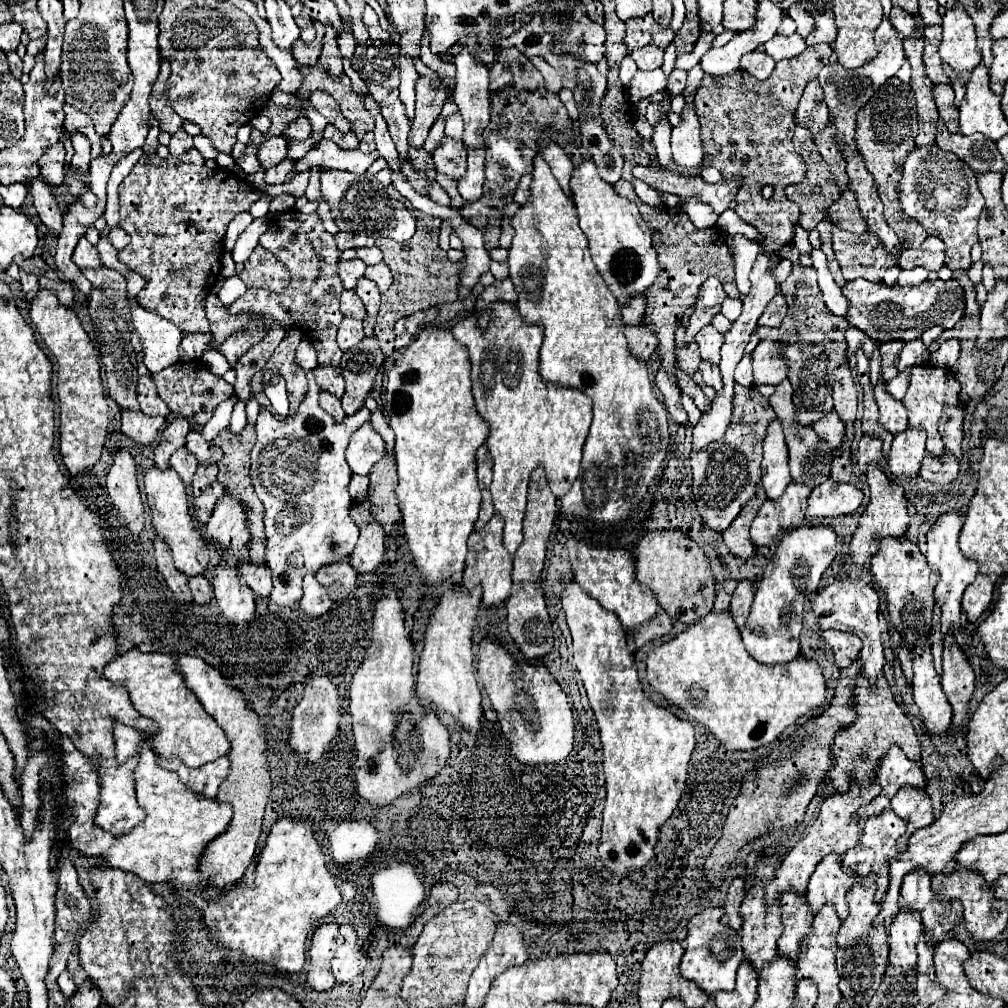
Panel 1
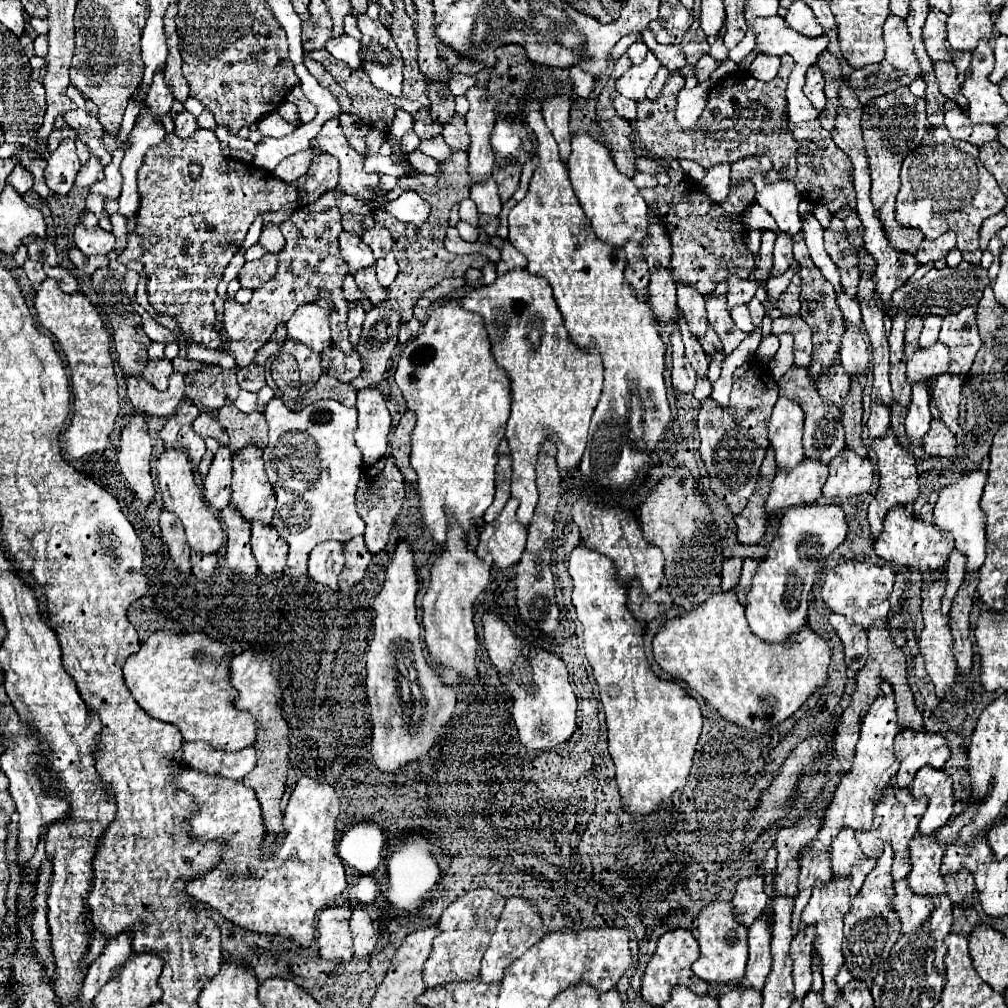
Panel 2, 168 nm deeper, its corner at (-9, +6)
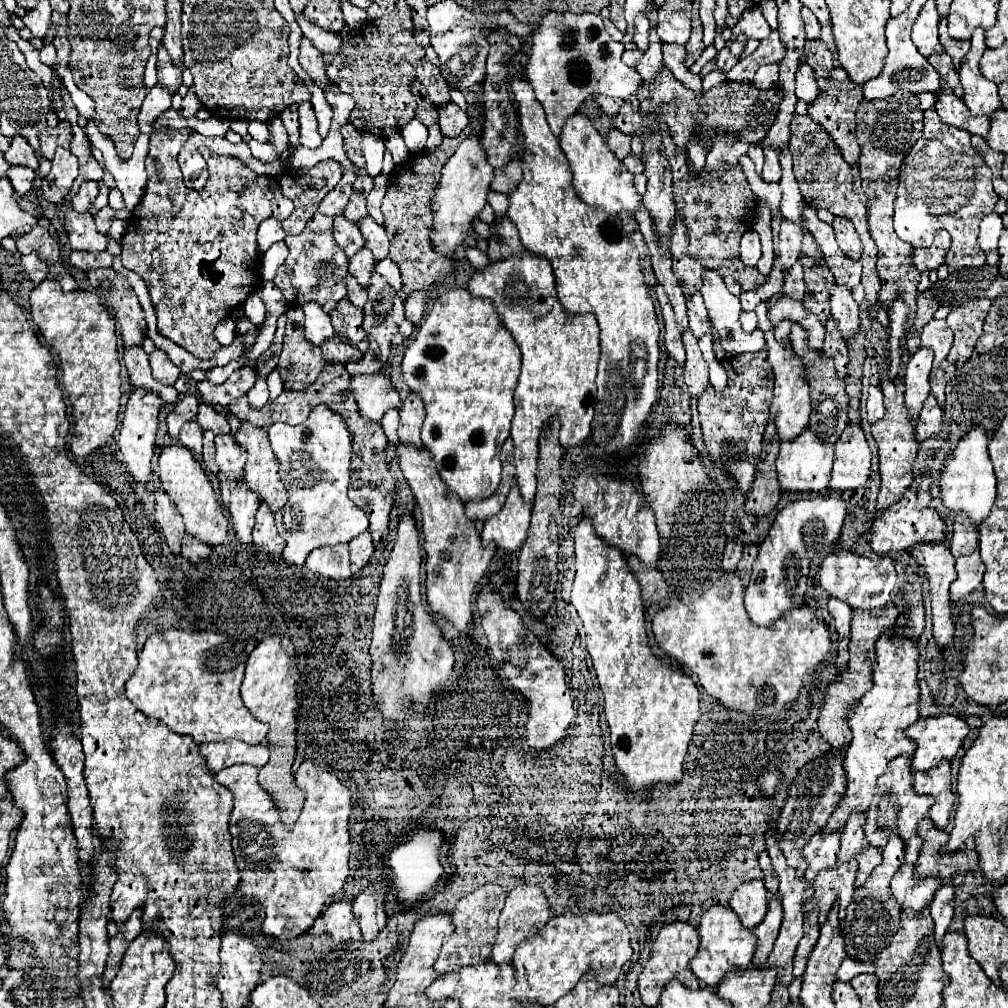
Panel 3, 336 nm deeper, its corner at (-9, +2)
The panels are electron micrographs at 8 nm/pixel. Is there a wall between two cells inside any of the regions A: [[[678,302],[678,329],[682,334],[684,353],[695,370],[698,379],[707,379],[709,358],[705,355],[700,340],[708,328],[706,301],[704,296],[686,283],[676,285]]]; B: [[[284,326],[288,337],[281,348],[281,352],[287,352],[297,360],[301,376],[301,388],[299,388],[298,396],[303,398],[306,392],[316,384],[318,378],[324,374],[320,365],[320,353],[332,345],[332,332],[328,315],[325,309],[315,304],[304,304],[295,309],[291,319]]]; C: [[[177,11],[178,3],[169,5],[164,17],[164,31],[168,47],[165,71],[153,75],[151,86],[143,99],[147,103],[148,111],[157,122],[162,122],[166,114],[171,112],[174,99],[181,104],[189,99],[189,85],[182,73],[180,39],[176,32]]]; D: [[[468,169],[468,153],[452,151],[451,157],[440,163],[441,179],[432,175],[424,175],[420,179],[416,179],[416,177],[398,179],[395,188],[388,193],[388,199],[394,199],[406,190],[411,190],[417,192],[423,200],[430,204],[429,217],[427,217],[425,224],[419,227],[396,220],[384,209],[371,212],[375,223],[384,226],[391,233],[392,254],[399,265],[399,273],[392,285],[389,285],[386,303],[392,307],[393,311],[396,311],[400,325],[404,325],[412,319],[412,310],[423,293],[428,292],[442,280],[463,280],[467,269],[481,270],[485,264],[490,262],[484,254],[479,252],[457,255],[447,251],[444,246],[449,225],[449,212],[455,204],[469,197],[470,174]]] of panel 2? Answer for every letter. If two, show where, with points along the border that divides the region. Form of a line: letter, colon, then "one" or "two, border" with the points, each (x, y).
A: two, border (678, 313), (686, 321), (688, 329), (699, 341)
B: two, border (287, 337), (297, 339), (319, 353)
C: two, border (164, 71), (165, 82), (174, 98)
D: one

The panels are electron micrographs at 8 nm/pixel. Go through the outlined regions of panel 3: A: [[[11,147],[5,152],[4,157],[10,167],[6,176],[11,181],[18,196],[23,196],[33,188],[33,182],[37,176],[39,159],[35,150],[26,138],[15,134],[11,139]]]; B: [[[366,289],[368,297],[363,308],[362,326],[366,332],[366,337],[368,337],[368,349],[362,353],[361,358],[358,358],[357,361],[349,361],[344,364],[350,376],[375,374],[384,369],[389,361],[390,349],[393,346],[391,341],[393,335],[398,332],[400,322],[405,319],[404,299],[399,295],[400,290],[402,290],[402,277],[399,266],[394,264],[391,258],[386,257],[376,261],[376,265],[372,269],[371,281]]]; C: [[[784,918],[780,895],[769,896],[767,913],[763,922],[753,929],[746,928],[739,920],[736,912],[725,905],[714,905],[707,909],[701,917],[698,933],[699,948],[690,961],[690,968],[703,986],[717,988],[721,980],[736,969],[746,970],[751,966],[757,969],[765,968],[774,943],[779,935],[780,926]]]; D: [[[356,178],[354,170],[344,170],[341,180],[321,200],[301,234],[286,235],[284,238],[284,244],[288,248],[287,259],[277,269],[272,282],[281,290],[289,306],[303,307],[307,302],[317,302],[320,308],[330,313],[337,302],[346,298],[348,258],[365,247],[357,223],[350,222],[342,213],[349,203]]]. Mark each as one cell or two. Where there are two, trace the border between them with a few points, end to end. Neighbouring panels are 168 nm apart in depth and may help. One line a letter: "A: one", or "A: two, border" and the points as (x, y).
A: two, border (10, 165), (27, 165), (36, 172)
B: two, border (375, 266), (375, 270), (398, 293)
C: two, border (752, 929), (756, 940), (751, 960), (752, 965)
D: two, border (341, 213), (338, 213), (333, 218), (333, 239), (348, 257)

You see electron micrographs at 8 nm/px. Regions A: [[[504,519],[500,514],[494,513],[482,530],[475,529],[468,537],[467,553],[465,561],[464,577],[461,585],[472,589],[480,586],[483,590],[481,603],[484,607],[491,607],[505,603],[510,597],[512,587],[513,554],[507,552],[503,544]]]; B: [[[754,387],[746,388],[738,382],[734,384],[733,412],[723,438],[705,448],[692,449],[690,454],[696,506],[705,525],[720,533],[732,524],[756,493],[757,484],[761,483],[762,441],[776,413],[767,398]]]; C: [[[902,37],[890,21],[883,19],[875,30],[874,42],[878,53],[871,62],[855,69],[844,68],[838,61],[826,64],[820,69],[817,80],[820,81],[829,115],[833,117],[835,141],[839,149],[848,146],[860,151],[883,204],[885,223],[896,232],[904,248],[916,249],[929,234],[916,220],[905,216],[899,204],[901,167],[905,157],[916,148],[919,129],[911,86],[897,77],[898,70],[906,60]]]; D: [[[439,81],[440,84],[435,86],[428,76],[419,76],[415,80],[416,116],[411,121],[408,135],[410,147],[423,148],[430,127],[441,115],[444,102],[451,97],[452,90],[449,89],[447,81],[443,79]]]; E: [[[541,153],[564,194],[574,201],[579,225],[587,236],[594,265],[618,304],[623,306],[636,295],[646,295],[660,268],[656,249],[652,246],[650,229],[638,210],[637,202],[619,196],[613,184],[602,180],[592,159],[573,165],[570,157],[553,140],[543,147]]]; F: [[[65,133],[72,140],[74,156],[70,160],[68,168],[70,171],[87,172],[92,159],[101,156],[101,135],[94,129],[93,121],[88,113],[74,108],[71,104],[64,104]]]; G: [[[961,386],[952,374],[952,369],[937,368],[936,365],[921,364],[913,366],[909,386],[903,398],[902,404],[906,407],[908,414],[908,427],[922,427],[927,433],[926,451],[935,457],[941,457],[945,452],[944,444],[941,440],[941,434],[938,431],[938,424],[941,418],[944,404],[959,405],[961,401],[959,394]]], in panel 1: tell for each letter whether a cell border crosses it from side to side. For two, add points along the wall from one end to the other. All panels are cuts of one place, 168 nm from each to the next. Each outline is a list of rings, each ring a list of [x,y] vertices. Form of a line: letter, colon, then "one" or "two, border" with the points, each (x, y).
A: one
B: one
C: two, border (896, 77), (892, 76), (857, 112), (854, 126), (854, 140), (857, 148)
D: one
E: two, border (575, 165), (569, 179), (570, 197)
F: two, border (69, 135), (75, 132), (82, 134), (90, 145), (90, 155), (93, 158)
G: one

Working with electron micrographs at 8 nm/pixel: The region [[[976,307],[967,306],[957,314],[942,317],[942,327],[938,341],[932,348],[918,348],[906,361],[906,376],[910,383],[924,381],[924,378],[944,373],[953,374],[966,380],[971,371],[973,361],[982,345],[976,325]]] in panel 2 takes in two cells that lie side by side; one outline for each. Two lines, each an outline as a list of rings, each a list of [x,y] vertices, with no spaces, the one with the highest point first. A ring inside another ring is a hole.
[[[967,306],[957,314],[942,317],[938,341],[950,349],[949,372],[966,380],[982,345],[976,325],[976,307]]]
[[[941,341],[935,342],[932,348],[918,348],[906,361],[906,376],[910,383],[924,381],[932,375],[949,372],[950,349]]]

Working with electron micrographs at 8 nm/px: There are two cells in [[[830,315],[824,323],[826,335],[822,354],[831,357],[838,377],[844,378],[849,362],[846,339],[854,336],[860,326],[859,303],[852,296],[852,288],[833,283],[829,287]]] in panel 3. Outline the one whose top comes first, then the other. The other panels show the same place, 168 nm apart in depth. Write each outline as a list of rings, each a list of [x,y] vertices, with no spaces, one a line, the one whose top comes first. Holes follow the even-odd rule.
[[[833,283],[829,287],[830,315],[837,322],[837,330],[844,338],[854,336],[860,326],[859,303],[852,296],[852,288]]]
[[[831,316],[827,323],[824,323],[826,335],[822,343],[822,354],[831,357],[834,361],[834,369],[837,369],[838,377],[844,378],[847,373],[847,363],[849,362],[846,338],[837,330],[837,322]]]

